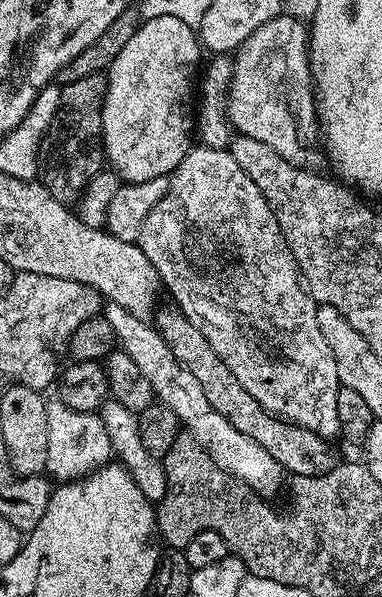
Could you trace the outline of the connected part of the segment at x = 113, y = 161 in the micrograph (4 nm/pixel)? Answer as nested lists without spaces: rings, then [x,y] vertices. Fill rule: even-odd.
[[[178,17],[143,20],[131,40],[120,49],[119,56],[106,72],[101,125],[105,160],[121,182],[143,183],[156,177],[169,176],[187,155],[194,139],[191,80],[193,77],[195,80],[197,76],[200,53],[202,54],[202,46],[195,28],[188,26]]]

